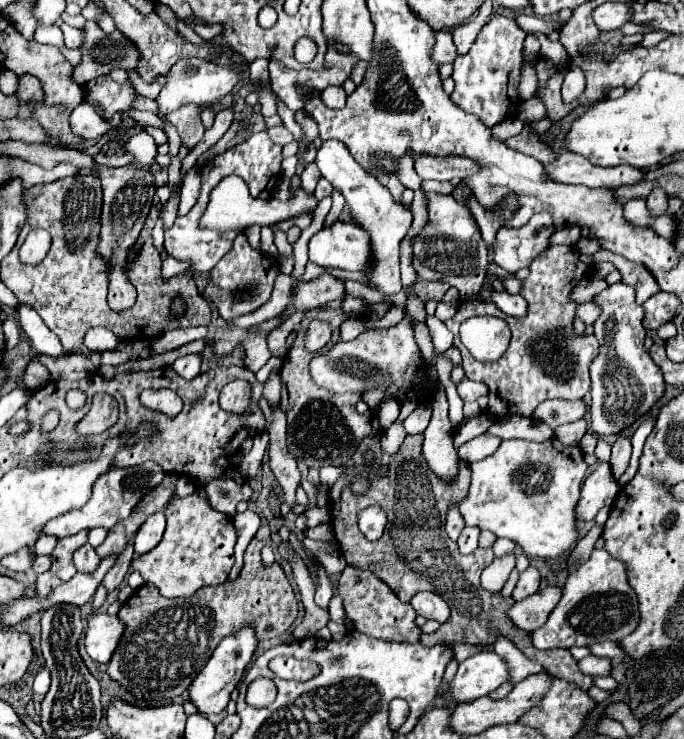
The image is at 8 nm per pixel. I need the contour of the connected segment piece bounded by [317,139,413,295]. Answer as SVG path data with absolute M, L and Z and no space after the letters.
M323 141L317 151L317 167L321 175L331 181L335 189L339 189L349 205L349 211L353 219L371 235L371 249L373 249L373 265L367 273L369 287L393 295L395 291L401 291L401 279L399 279L399 243L409 231L413 221L413 215L403 205L395 203L387 187L383 187L371 173L367 173L355 159L349 155L347 147L341 141Z

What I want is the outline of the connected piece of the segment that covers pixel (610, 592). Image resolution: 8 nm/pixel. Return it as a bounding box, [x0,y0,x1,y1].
[531,549,639,649]

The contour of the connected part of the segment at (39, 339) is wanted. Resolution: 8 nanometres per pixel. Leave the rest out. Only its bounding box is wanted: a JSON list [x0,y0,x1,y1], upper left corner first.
[19,305,65,357]

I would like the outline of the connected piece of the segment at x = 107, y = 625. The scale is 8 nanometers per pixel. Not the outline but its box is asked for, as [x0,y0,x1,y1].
[85,613,123,663]

